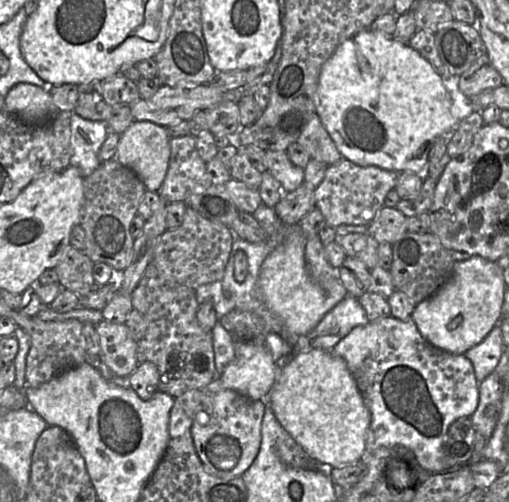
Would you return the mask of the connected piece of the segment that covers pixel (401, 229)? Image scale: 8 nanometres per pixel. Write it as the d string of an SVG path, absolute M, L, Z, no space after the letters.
M384 206L368 225L368 233L379 243L393 244L407 232L407 217L398 209Z

